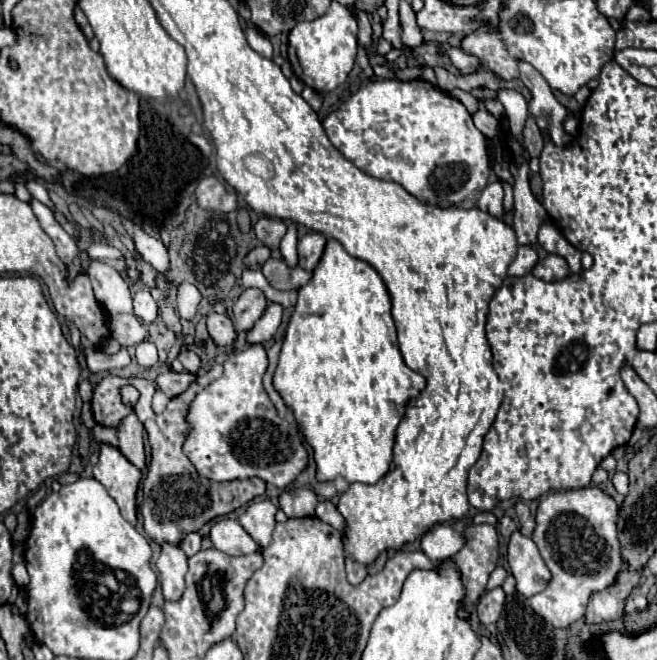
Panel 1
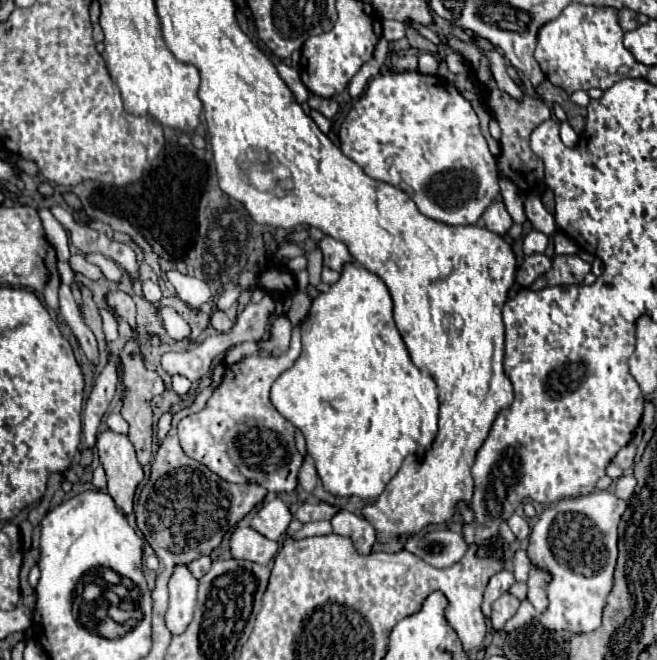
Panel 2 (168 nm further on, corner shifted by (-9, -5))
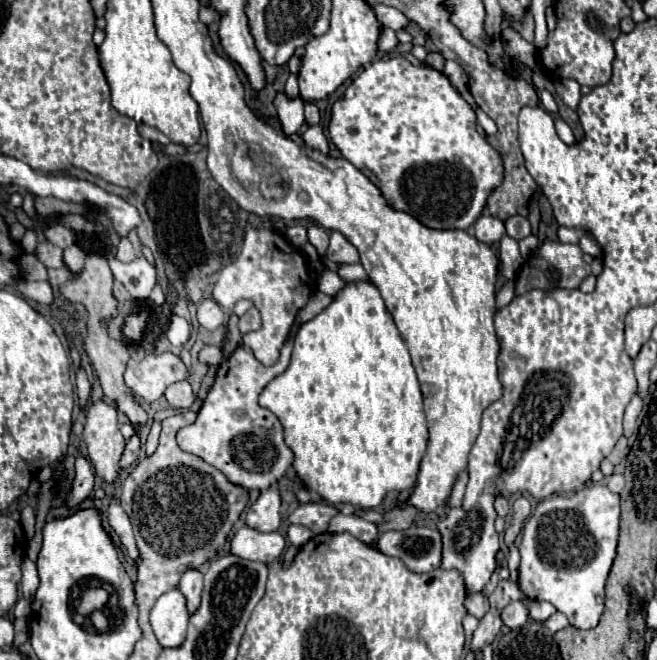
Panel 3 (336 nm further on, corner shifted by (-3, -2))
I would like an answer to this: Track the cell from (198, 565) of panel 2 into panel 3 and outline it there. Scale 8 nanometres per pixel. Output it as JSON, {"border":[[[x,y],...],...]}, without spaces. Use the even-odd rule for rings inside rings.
{"border":[[[188,569],[180,579],[180,591],[186,595],[188,611],[192,613],[200,605],[200,591],[202,591],[202,571]]]}

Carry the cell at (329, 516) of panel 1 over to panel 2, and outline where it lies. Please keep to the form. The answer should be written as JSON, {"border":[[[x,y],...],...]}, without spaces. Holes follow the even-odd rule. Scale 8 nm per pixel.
{"border":[[[340,510],[332,518],[332,526],[336,534],[350,536],[360,554],[368,554],[372,550],[372,544],[376,542],[374,526],[366,518],[360,518],[348,510]]]}

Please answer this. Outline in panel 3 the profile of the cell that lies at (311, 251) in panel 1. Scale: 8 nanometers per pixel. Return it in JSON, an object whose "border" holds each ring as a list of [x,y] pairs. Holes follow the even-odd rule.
{"border":[[[338,231],[330,233],[330,245],[326,251],[326,257],[338,265],[342,263],[358,263],[358,251],[356,247]]]}

